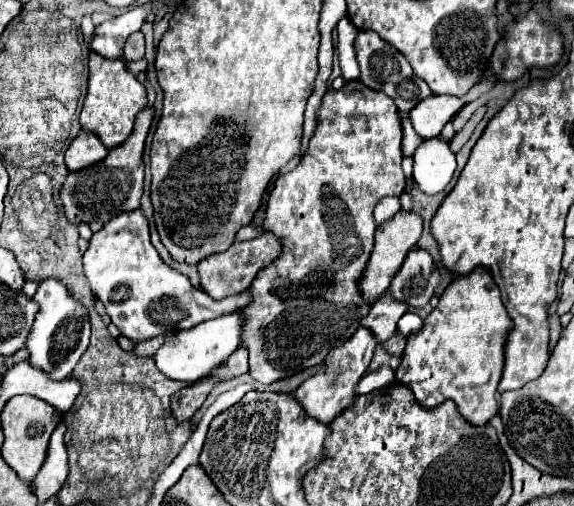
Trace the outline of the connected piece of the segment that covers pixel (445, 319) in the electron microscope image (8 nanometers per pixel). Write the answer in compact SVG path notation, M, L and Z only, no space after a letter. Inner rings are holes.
M477 267L471 275L455 277L439 305L423 319L419 333L407 337L401 365L395 371L397 381L411 387L423 407L437 407L453 399L461 415L473 425L485 425L499 411L497 385L505 365L505 343L513 329L499 289L485 267ZM467 285L467 289L461 289Z

